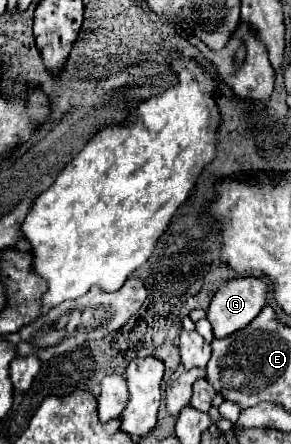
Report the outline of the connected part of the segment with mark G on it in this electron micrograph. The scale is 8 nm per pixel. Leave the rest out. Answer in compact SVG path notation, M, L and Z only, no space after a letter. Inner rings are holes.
M256 276L228 280L208 306L208 320L216 338L226 338L248 326L266 306L266 284Z

